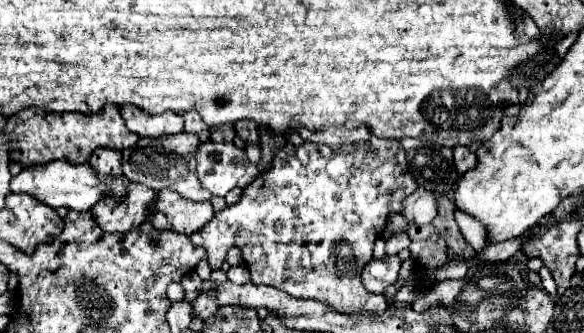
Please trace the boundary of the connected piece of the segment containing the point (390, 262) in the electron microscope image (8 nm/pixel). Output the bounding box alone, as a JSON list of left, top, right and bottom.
[362,256,402,294]

